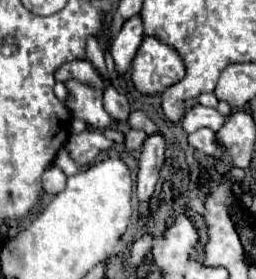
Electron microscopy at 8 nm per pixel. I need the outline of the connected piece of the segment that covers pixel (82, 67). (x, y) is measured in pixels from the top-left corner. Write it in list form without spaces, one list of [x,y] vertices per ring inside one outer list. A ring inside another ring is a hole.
[[[83,59],[83,61],[71,61],[65,63],[57,73],[55,73],[57,81],[69,81],[69,79],[77,79],[83,85],[91,85],[93,89],[103,89],[105,83],[103,79],[97,75],[97,71],[93,69],[93,65]]]

